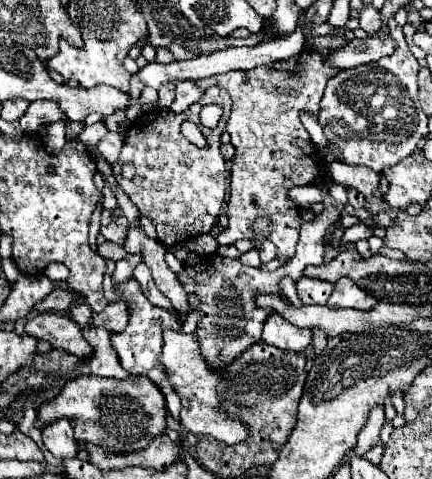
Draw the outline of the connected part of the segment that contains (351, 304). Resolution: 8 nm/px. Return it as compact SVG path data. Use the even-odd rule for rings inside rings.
M341 278L335 284L333 294L327 300L329 308L355 308L355 310L371 310L377 304L373 296L363 292L355 282L349 278Z

